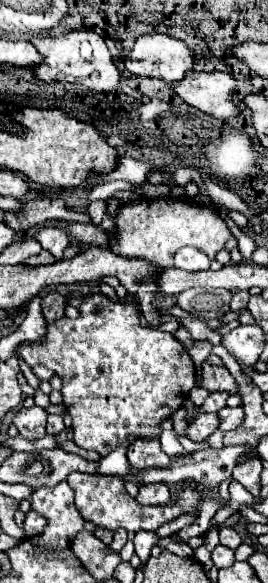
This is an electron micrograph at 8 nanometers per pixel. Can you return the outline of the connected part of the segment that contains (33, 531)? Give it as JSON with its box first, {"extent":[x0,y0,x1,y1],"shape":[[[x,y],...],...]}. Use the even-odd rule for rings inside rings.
{"extent":[23,510,47,536],"shape":[[[29,510],[27,518],[25,518],[25,524],[23,524],[25,536],[39,536],[39,534],[43,534],[43,528],[45,528],[45,524],[47,524],[45,516],[37,514],[35,510]]]}

